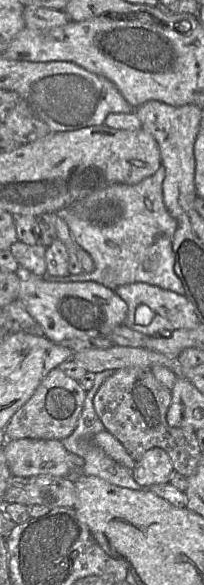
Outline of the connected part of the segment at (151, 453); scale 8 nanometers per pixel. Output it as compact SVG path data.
M161 448L148 450L132 469L132 478L143 488L169 483L174 472L169 455Z

